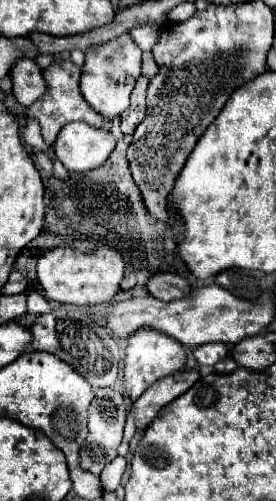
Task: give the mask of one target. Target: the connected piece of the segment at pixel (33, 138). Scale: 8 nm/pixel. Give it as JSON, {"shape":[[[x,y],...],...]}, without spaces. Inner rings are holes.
{"shape":[[[27,119],[25,131],[23,131],[23,139],[25,139],[25,143],[27,143],[29,147],[33,147],[33,149],[37,149],[37,151],[45,153],[51,161],[55,159],[55,149],[43,141],[41,131],[39,131],[39,127],[37,127],[37,121],[35,121],[35,119]]]}

